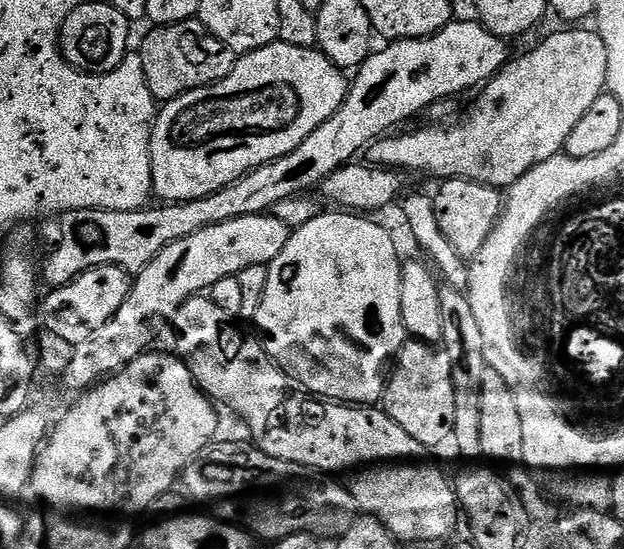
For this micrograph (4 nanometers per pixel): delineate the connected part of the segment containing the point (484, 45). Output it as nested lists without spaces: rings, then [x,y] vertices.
[[[451,20],[439,33],[430,37],[420,37],[417,41],[396,41],[387,44],[387,49],[371,52],[363,65],[359,65],[350,81],[350,91],[346,94],[346,102],[324,122],[319,129],[312,131],[287,157],[276,159],[267,165],[261,165],[250,173],[245,173],[239,181],[234,181],[228,187],[216,191],[207,197],[195,201],[181,203],[158,203],[153,207],[137,209],[136,211],[104,211],[103,209],[81,209],[59,213],[45,222],[42,237],[50,248],[46,262],[41,262],[40,277],[47,286],[57,287],[72,283],[82,273],[89,269],[118,265],[125,273],[136,275],[164,251],[172,243],[200,231],[204,227],[212,227],[216,223],[231,221],[244,215],[265,213],[273,210],[274,205],[289,197],[305,194],[305,189],[321,186],[322,180],[332,175],[343,165],[349,165],[355,160],[358,152],[378,140],[379,137],[389,134],[393,125],[402,125],[409,117],[429,110],[431,107],[445,102],[445,97],[454,97],[465,89],[477,90],[479,86],[502,72],[503,65],[508,60],[506,54],[507,42],[503,38],[492,35],[486,26],[477,20]]]

